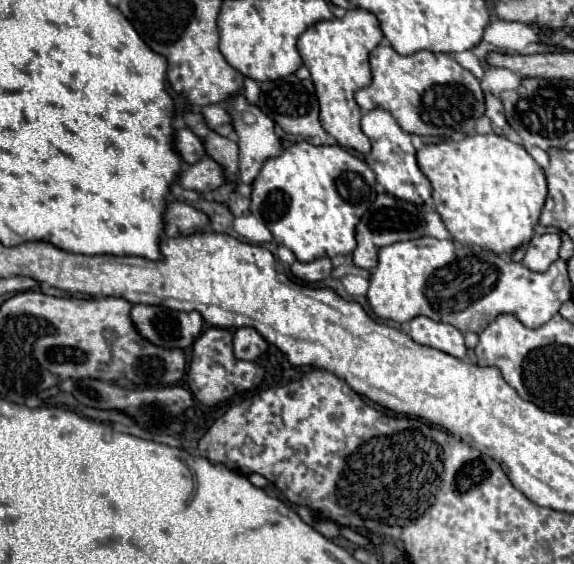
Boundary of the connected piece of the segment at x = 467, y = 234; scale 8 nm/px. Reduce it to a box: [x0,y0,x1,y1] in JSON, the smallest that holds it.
[416,130,546,254]

